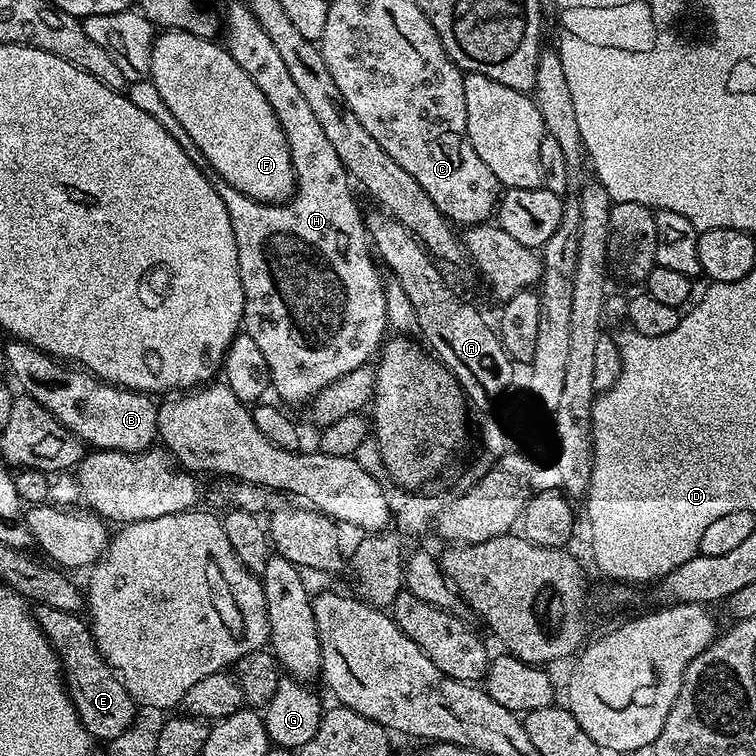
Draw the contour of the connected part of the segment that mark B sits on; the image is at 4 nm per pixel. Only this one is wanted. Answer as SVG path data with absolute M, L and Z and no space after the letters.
M15 338L7 341L4 356L21 384L23 395L34 398L66 430L70 430L89 449L102 452L147 452L157 443L158 404L149 393L119 388L99 380L91 372L58 360L32 344Z

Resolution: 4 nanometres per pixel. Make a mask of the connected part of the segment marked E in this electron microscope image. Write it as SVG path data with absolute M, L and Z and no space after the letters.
M37 605L34 610L37 624L44 636L51 643L56 655L60 657L65 687L75 706L76 713L84 728L93 739L109 742L116 739L116 732L126 731L124 724L132 725L128 716L135 717L136 704L128 704L133 699L126 690L119 676L112 680L116 672L104 660L92 638L91 627L77 613L66 612L44 605Z

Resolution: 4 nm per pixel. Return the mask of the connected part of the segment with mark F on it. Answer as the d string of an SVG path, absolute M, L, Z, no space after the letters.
M161 31L152 43L151 70L149 77L162 102L170 114L182 122L182 130L202 150L206 162L218 170L230 186L239 193L246 194L251 200L262 204L284 203L295 192L296 175L294 173L291 150L288 139L282 130L280 117L274 114L266 94L253 82L250 74L242 70L239 59L229 54L227 47L216 45L215 39L203 40L188 31Z

